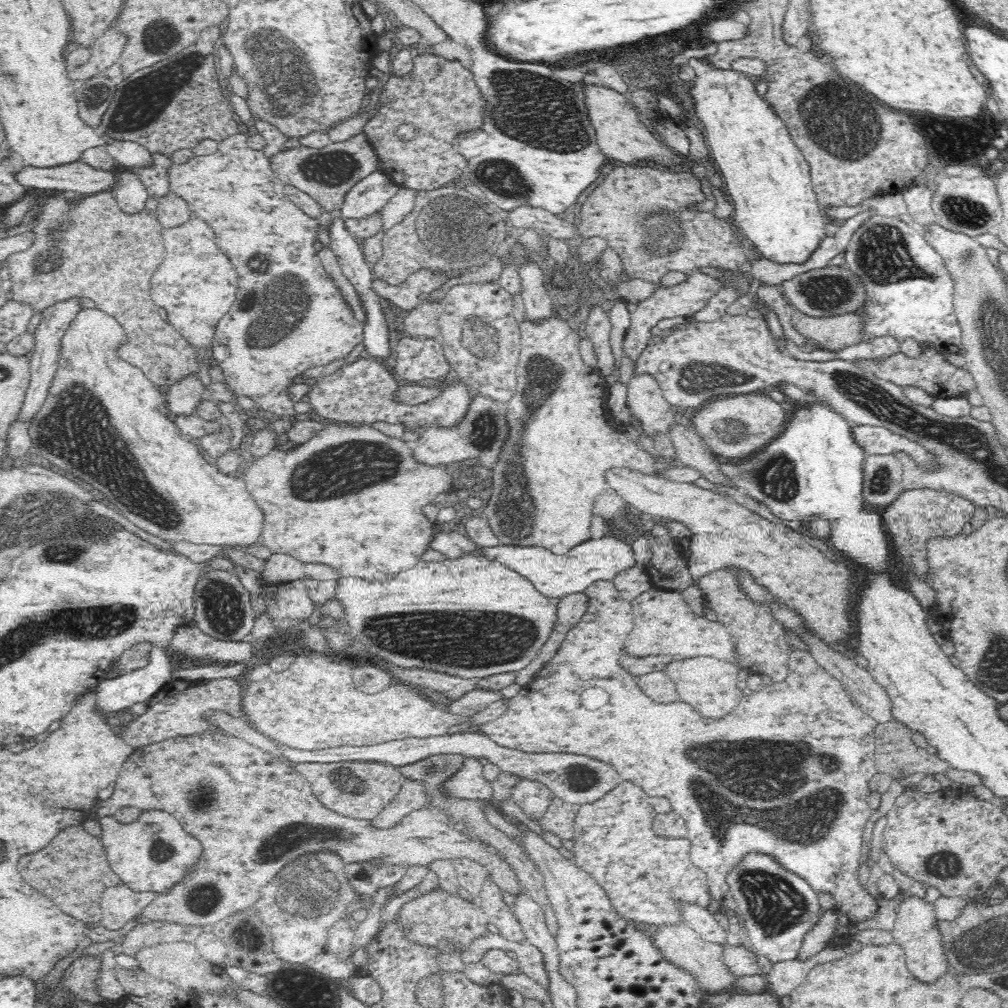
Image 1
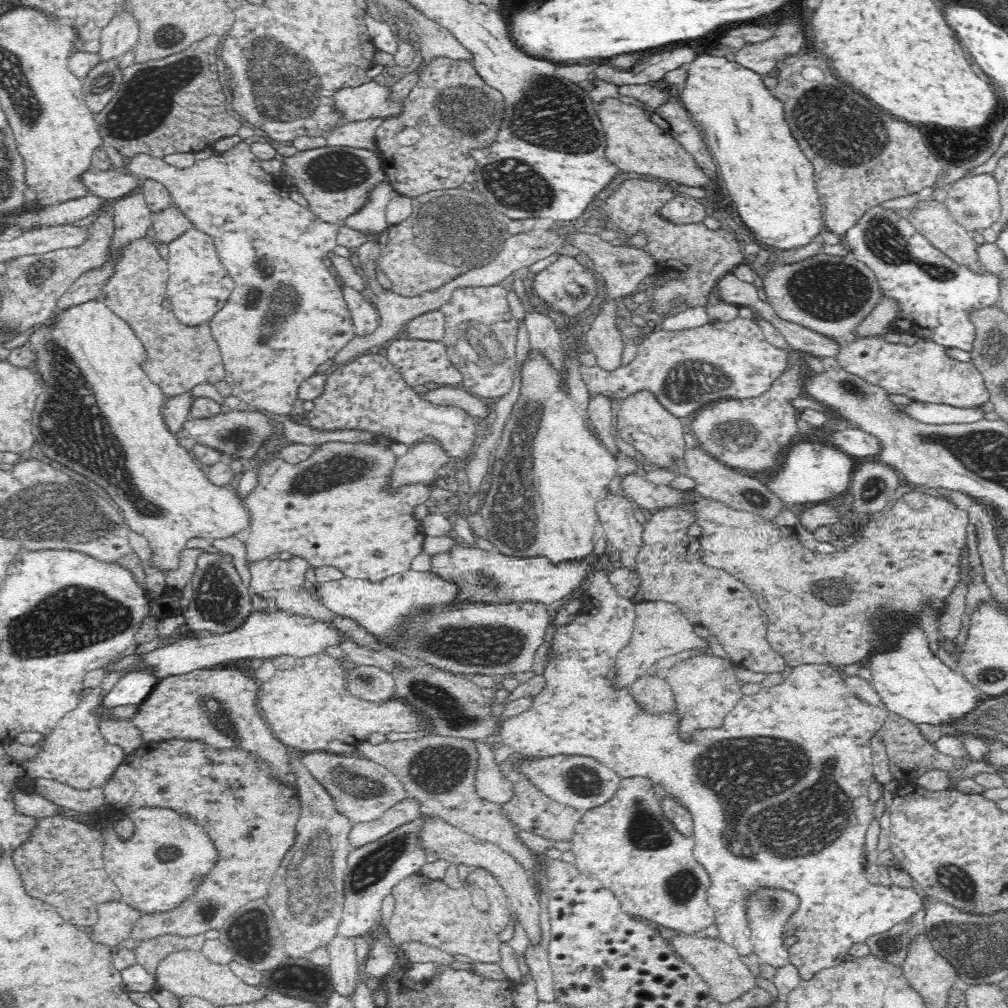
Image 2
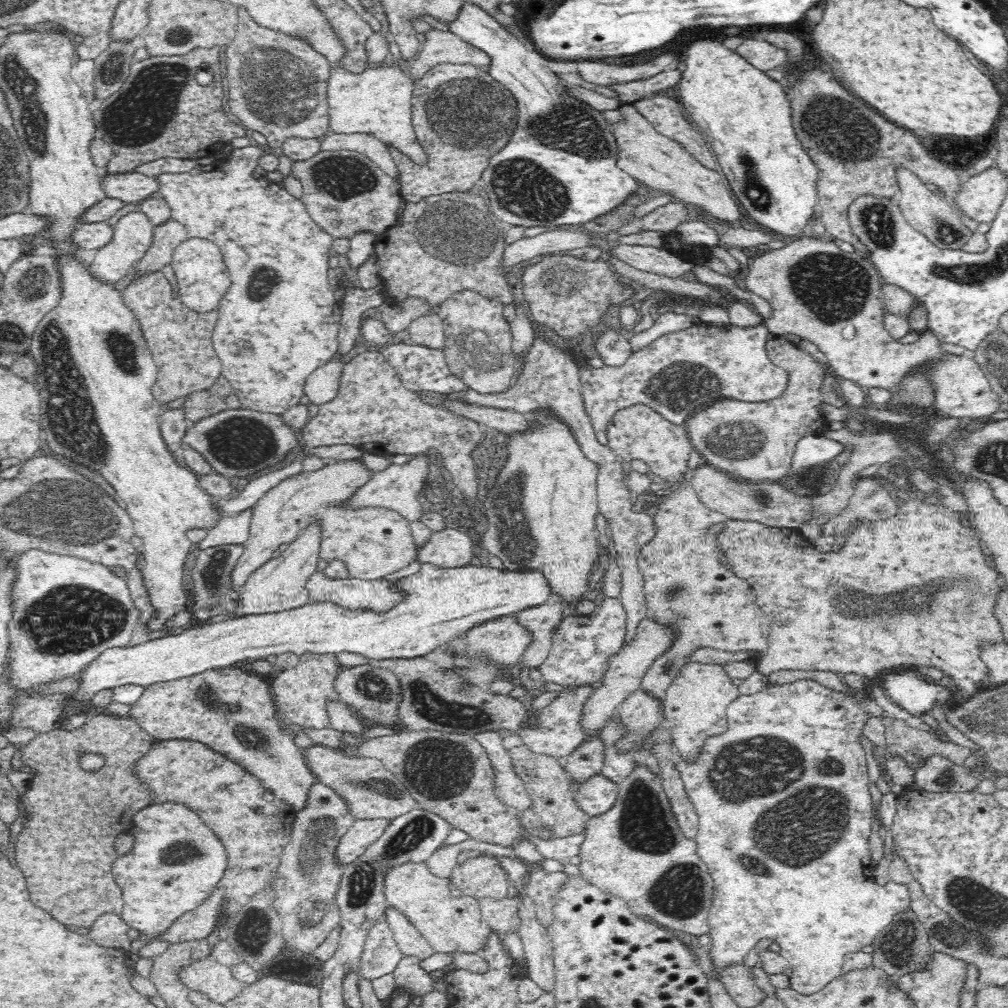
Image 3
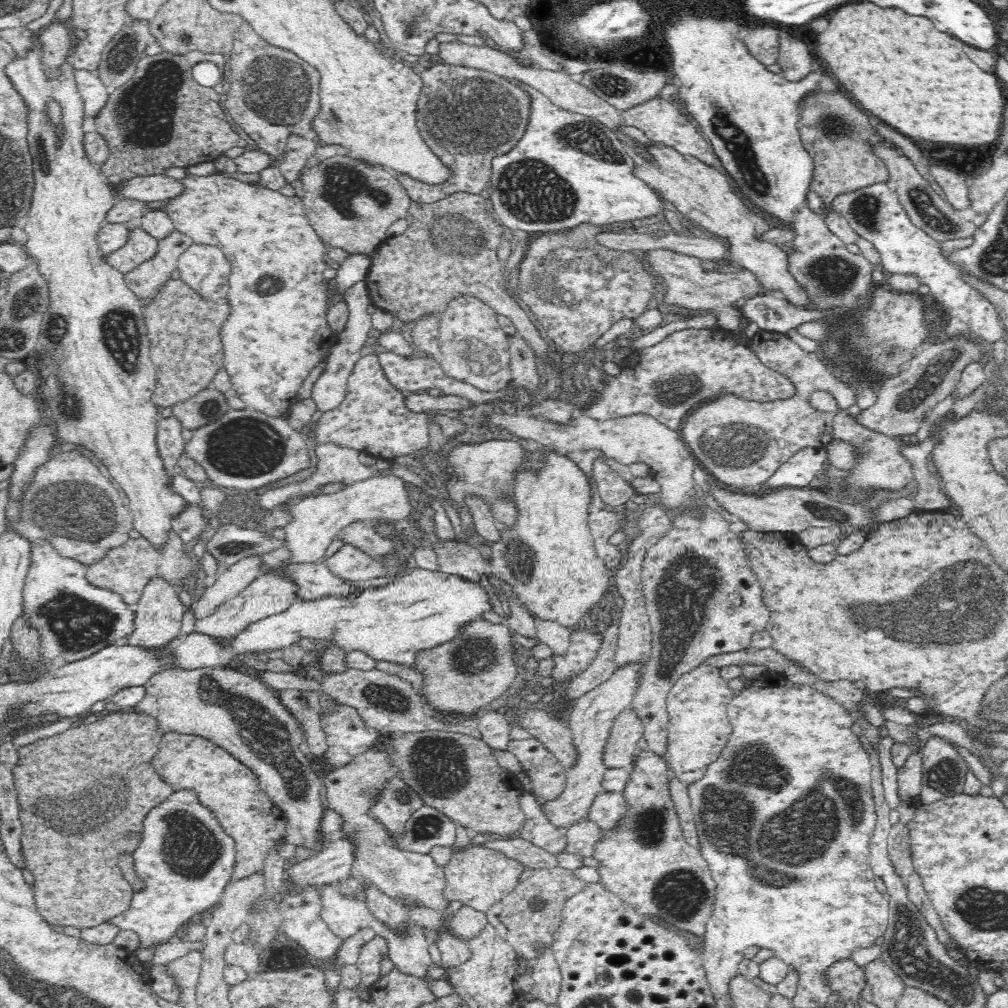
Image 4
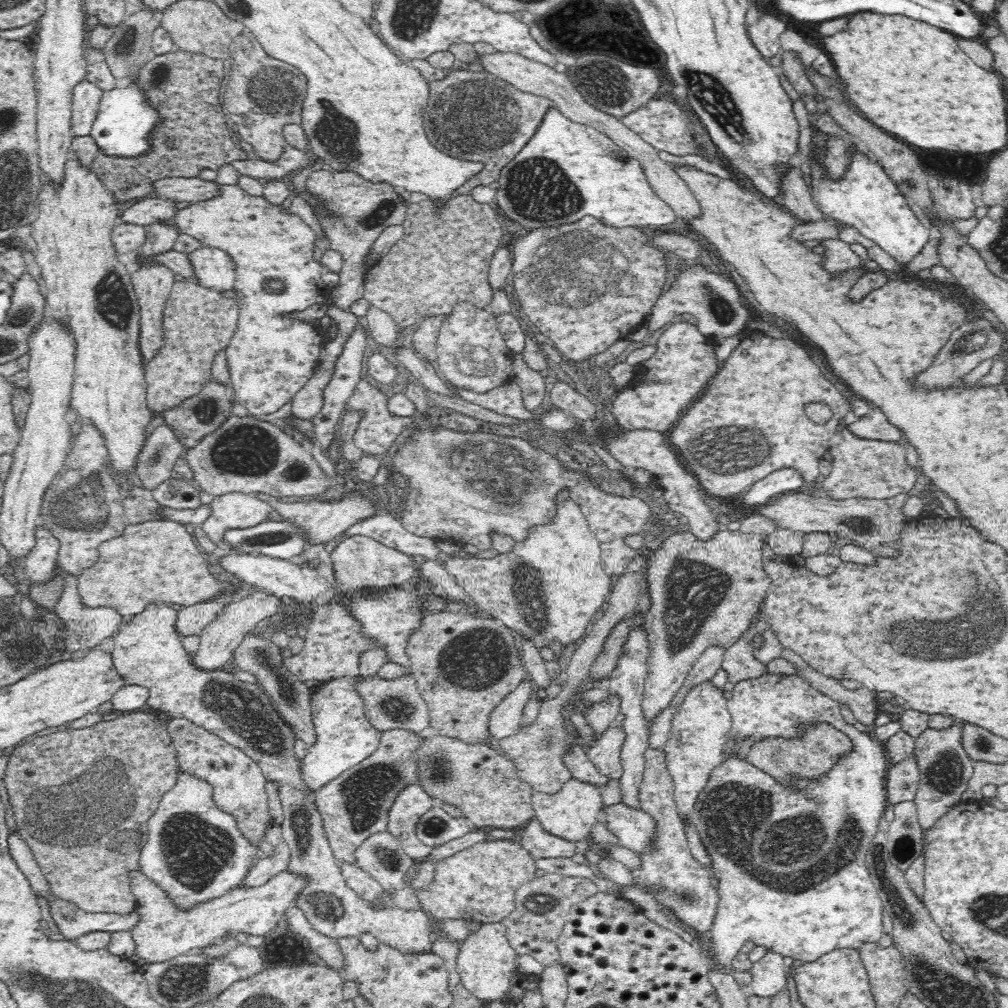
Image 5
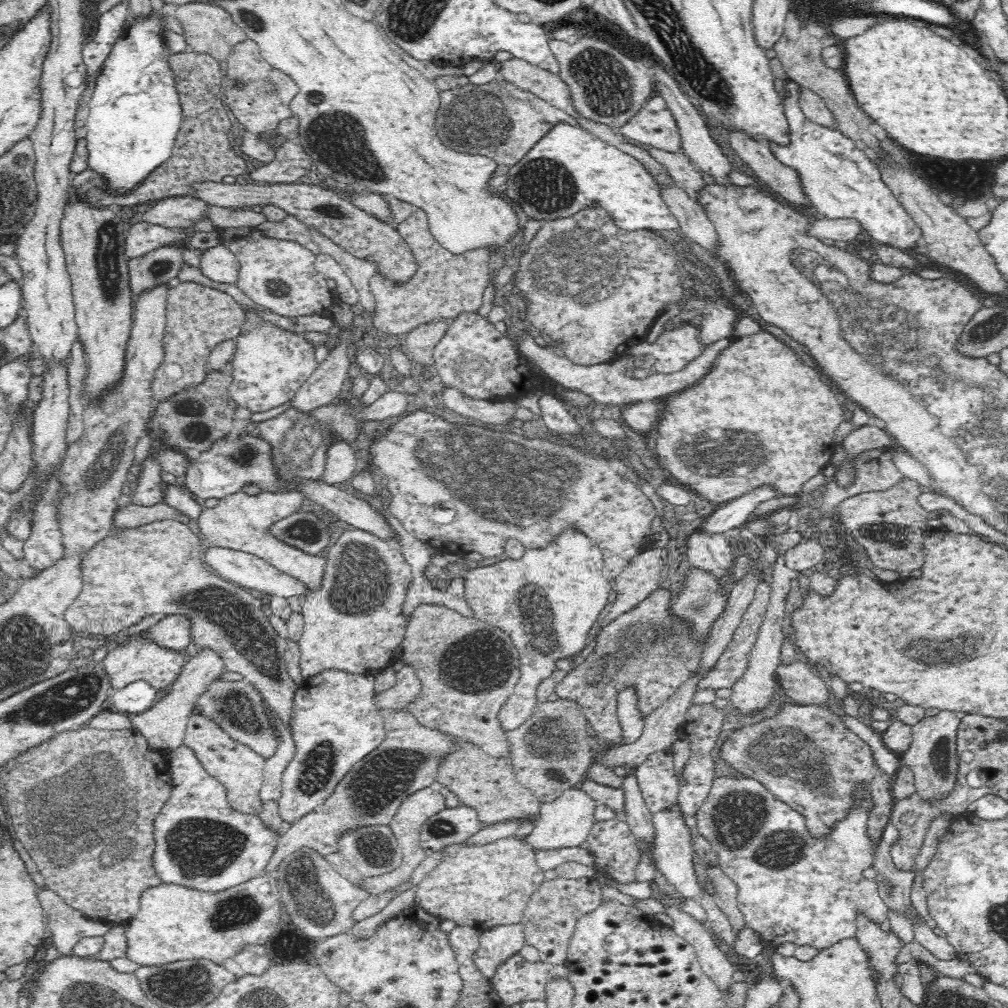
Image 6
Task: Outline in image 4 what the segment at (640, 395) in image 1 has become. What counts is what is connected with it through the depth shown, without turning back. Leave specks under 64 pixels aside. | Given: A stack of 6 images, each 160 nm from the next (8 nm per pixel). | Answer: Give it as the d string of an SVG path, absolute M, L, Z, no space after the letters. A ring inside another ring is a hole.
M505 412L491 413L484 416L488 425L504 429L509 434L526 438L541 443L544 448L552 450L578 451L578 450L602 450L604 456L620 462L620 464L634 464L644 462L649 466L649 474L654 477L661 486L659 497L662 507L686 508L697 506L701 501L700 492L694 482L694 468L698 460L686 446L678 430L672 430L665 424L658 422L649 414L630 414L622 418L614 418L607 421L596 420L579 413L578 416L567 425L543 420L530 414Z

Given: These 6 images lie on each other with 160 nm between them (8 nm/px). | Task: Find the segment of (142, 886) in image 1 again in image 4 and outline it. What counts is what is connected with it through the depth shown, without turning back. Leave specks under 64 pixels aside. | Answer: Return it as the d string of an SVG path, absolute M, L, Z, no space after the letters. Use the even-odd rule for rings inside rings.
M180 790L180 792L173 792L170 794L164 802L161 802L158 806L154 806L154 808L149 810L148 814L145 814L142 820L140 842L131 855L133 858L132 865L134 865L134 873L140 877L140 881L144 881L144 888L140 888L140 890L133 890L132 900L128 910L125 910L122 914L119 914L119 916L116 916L116 918L112 919L110 922L118 926L120 930L132 930L132 932L136 932L139 938L139 944L135 950L137 951L138 949L149 949L150 947L154 948L157 944L173 940L182 925L186 924L186 922L190 921L196 915L212 909L216 902L218 902L220 896L222 896L224 889L230 883L230 876L232 876L232 870L234 868L234 858L237 854L234 839L232 839L230 835L226 834L226 831L220 827L220 823L218 823L218 819L214 817L212 811L202 806L202 803L198 801L198 797L196 797L194 792L191 792L190 790Z

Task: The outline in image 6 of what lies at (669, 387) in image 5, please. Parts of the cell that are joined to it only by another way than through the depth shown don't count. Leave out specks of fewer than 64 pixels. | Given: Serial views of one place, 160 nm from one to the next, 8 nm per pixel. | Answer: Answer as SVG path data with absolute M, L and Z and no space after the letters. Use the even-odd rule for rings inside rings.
M697 322L680 323L664 332L656 342L640 342L627 349L630 359L644 354L655 357L654 370L657 373L672 374L682 370L703 352L704 345L698 338ZM662 397L630 402L622 406L621 418L624 419L626 426L644 436L652 430L656 422L659 422L664 407L665 401Z

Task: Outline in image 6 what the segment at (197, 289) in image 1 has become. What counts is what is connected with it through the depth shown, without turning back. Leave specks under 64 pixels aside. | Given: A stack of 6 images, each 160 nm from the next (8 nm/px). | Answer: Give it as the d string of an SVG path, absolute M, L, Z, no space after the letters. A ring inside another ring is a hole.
M222 245L202 250L199 269L214 282L235 284L238 280L238 259L232 251Z

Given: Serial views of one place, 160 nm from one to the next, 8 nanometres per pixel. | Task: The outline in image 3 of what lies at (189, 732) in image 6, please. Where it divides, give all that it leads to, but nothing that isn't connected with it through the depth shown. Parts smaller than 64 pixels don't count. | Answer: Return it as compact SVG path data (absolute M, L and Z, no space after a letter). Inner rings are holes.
M178 739L157 740L140 760L134 762L131 770L139 782L142 782L154 793L152 804L172 801L182 803L182 805L192 809L205 822L205 825L212 829L214 835L222 841L227 852L226 870L220 878L220 882L214 886L210 896L194 910L182 914L182 917L166 928L166 932L154 936L152 940L164 940L169 943L200 940L200 938L208 937L218 928L226 928L228 916L232 916L234 912L240 912L240 910L234 910L233 904L234 900L244 900L242 898L242 884L260 884L260 890L262 890L268 884L268 880L274 876L274 872L280 864L283 848L291 840L291 827L293 826L292 820L295 818L295 810L285 800L276 797L272 791L266 789L261 781L243 766L230 760L222 753L210 749L202 742Z

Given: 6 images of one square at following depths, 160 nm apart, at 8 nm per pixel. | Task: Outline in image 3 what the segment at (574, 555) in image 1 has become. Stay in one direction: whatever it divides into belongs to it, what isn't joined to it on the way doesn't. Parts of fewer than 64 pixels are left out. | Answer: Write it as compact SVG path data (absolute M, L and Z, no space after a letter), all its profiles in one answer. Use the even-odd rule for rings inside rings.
M429 562L422 563L420 570L410 575L409 577L404 577L402 579L397 580L397 586L401 588L401 590L405 590L407 597L399 602L394 608L387 610L383 613L374 613L374 611L370 610L348 610L342 608L334 603L330 602L310 602L305 604L304 606L292 609L292 610L283 610L282 612L274 612L274 613L266 613L266 614L244 614L244 616L230 616L228 618L222 618L219 620L213 620L212 622L204 623L204 624L190 624L190 627L187 628L184 632L176 635L166 635L161 638L153 639L144 644L140 644L139 646L128 646L128 647L118 647L118 648L109 648L108 650L104 650L96 660L90 662L88 668L82 672L82 682L84 683L81 690L75 692L71 695L76 700L82 701L85 703L86 701L91 701L96 692L100 692L103 689L114 689L118 686L123 686L124 684L136 684L137 686L142 686L144 688L151 687L156 685L158 682L169 682L174 681L180 678L186 678L188 676L195 676L196 674L204 673L205 671L214 671L219 669L224 669L232 664L236 664L237 662L242 662L243 660L262 660L268 656L273 655L274 657L279 656L284 653L294 653L294 655L304 656L304 654L334 654L338 655L342 652L350 652L353 654L358 654L373 660L376 663L383 664L388 659L406 659L406 658L417 658L424 657L426 654L432 652L433 650L440 649L443 645L446 645L452 639L458 638L458 636L462 636L464 632L468 632L472 626L476 626L476 624L480 624L480 622L486 622L486 620L492 620L492 618L498 618L498 616L506 616L506 614L517 614L519 611L524 610L528 607L540 606L542 603L550 602L553 599L553 594L551 592L550 583L547 581L545 574L542 574L539 570L535 570L535 568L530 568L530 570L512 570L511 568L495 568L490 565L471 565L470 563L463 566L456 566L456 568L442 568L441 566L436 566L435 564L430 564Z

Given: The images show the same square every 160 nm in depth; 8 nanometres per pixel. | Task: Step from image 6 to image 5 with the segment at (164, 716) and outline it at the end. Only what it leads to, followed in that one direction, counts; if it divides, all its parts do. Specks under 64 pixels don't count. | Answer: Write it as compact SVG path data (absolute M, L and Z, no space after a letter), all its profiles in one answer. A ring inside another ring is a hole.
M265 590L254 591L248 595L243 594L236 601L228 603L222 612L217 614L216 618L208 622L200 631L200 646L192 654L191 662L202 669L202 671L227 668L229 662L233 659L236 648L242 644L242 639L253 632L258 622L274 616L276 612L280 612L281 604L282 597L270 594Z

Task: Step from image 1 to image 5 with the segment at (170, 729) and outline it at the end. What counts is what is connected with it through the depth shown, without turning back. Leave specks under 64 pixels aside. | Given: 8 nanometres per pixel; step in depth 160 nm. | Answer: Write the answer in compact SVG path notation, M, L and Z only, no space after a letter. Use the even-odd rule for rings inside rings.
M150 602L144 610L132 617L126 618L122 628L112 637L112 661L116 671L126 679L128 685L144 686L149 690L146 710L156 712L168 720L184 719L196 724L203 729L218 735L226 743L238 747L250 759L260 765L262 773L271 784L276 784L278 797L282 803L284 820L280 823L282 840L288 843L291 850L291 859L287 870L296 874L303 874L311 880L310 884L297 896L298 908L301 908L310 925L318 933L332 936L336 939L353 937L358 939L362 933L373 934L380 944L388 945L402 954L430 953L431 944L428 915L424 911L409 911L400 907L390 906L388 909L371 910L357 892L354 892L345 882L341 875L341 869L336 865L332 847L330 846L326 831L323 827L323 818L319 813L313 794L306 787L306 781L302 779L301 759L297 758L294 750L297 736L292 728L272 705L268 694L257 684L242 682L234 677L228 669L214 671L202 671L191 662L192 655L186 652L182 646L183 637L176 628L178 610L170 607L165 602Z

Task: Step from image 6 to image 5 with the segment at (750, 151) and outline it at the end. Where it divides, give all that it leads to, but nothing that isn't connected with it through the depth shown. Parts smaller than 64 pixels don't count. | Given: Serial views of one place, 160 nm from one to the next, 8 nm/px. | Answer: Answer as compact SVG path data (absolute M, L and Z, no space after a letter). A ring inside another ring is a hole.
M793 168L784 176L782 182L784 198L780 201L781 207L794 215L800 223L812 224L826 218L825 214L812 202L813 194L808 190L802 179L802 172Z

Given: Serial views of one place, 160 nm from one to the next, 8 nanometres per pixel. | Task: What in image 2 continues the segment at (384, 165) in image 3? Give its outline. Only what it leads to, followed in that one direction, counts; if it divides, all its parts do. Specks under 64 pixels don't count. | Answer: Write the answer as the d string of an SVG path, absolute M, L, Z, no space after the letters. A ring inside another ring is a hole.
M378 116L356 120L356 122L339 122L325 139L330 146L351 146L352 148L367 148L376 151L376 128L382 124Z

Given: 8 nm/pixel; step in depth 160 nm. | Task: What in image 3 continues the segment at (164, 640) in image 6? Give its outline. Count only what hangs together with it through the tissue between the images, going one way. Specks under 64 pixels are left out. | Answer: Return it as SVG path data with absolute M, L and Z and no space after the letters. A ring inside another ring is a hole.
M360 458L326 462L316 470L302 470L286 476L265 492L252 506L250 536L244 544L244 554L232 571L234 590L243 584L254 570L266 564L281 544L290 544L312 523L320 525L318 558L329 563L342 561L350 577L362 580L384 579L417 559L418 543L410 521L395 510L382 507L356 507L349 504L351 496L366 484L374 472Z

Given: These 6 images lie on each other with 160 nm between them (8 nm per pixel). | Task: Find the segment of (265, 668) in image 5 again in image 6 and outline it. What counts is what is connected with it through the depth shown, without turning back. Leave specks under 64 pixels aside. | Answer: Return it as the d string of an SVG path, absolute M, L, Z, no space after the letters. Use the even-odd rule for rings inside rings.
M159 520L134 528L115 530L103 538L81 560L83 587L65 612L69 628L81 635L106 637L132 624L140 622L150 614L187 614L191 618L193 642L200 649L212 649L224 660L225 669L244 676L266 704L277 715L289 731L292 730L294 697L299 685L291 678L284 659L287 639L281 638L262 611L262 601L238 587L235 583L218 577L206 564L205 555L198 536L188 525L174 520Z

